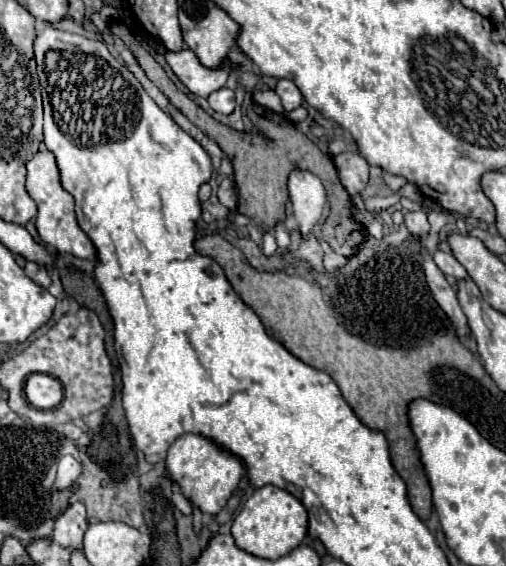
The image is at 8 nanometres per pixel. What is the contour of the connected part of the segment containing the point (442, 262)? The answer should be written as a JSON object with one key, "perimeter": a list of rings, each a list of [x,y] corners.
{"perimeter":[[[435,251],[433,253],[433,261],[435,265],[449,277],[455,277],[455,279],[463,279],[467,277],[467,271],[461,267],[461,263],[451,255],[451,253],[445,253],[445,251]]]}

